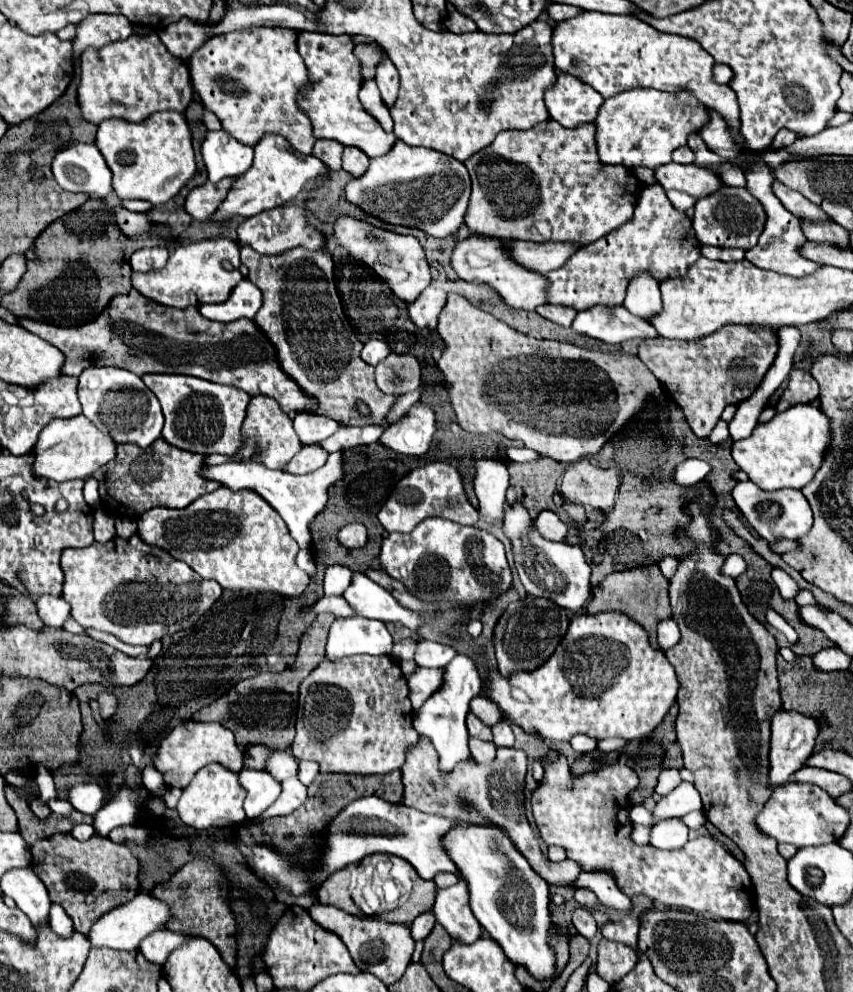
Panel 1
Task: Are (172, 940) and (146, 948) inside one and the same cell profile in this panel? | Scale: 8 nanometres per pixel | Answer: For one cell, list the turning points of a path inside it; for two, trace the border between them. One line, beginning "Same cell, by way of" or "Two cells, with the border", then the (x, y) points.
Same cell, by way of (150, 952)

